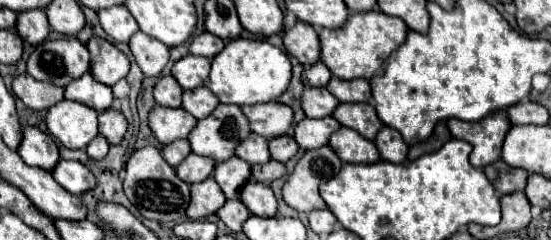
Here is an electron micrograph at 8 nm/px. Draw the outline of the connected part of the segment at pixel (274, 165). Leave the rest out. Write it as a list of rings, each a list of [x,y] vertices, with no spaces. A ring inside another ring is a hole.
[[[269,161],[265,165],[253,165],[251,167],[253,179],[259,181],[259,183],[267,183],[267,185],[281,179],[285,173],[287,173],[287,167],[283,163],[279,163],[279,161]]]

